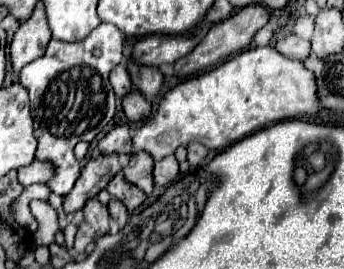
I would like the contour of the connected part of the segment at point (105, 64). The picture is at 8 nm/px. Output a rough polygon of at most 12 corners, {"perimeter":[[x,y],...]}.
{"perimeter":[[120,30],[52,38],[20,70],[30,92],[36,160],[66,196],[80,174],[74,146],[116,112],[108,74]]}

